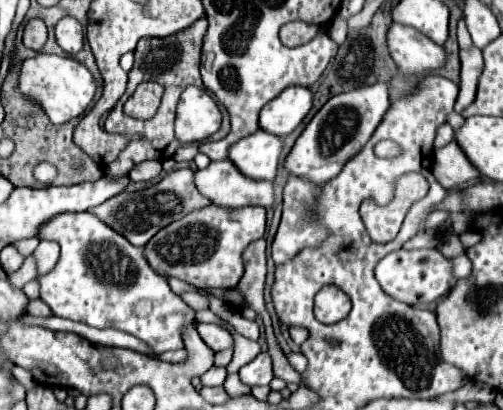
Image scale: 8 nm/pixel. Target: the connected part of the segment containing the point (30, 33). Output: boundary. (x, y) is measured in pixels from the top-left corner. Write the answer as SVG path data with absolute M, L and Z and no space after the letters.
M34 18L34 20L30 20L28 24L26 24L26 28L24 28L24 46L26 48L30 48L30 50L36 50L36 52L40 52L42 50L42 46L46 44L46 40L48 40L48 30L46 30L46 24L42 22L42 20L38 20L38 18Z

